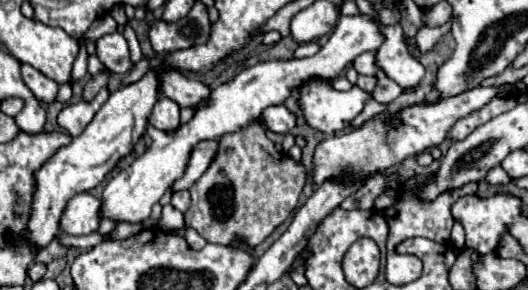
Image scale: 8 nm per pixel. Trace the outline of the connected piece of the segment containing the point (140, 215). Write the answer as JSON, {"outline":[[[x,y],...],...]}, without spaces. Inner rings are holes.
{"outline":[[[342,16],[338,26],[334,28],[328,42],[320,48],[318,54],[310,58],[292,58],[292,60],[270,60],[256,64],[252,68],[242,70],[232,82],[226,82],[210,92],[210,104],[206,108],[196,110],[194,118],[188,124],[182,124],[174,134],[166,134],[162,130],[156,130],[148,124],[146,134],[152,138],[152,146],[134,160],[124,172],[120,172],[116,178],[112,178],[102,194],[102,206],[100,206],[100,218],[110,218],[114,222],[130,222],[140,224],[150,216],[152,206],[164,196],[164,192],[172,186],[174,180],[178,180],[184,174],[184,168],[188,164],[188,156],[192,148],[200,140],[208,138],[220,138],[228,132],[236,132],[252,120],[260,122],[260,112],[268,106],[282,104],[292,90],[296,90],[300,84],[308,82],[310,78],[326,78],[334,80],[340,76],[340,72],[354,62],[356,56],[378,50],[384,42],[384,34],[380,28],[380,22],[376,22],[372,16]]]}

